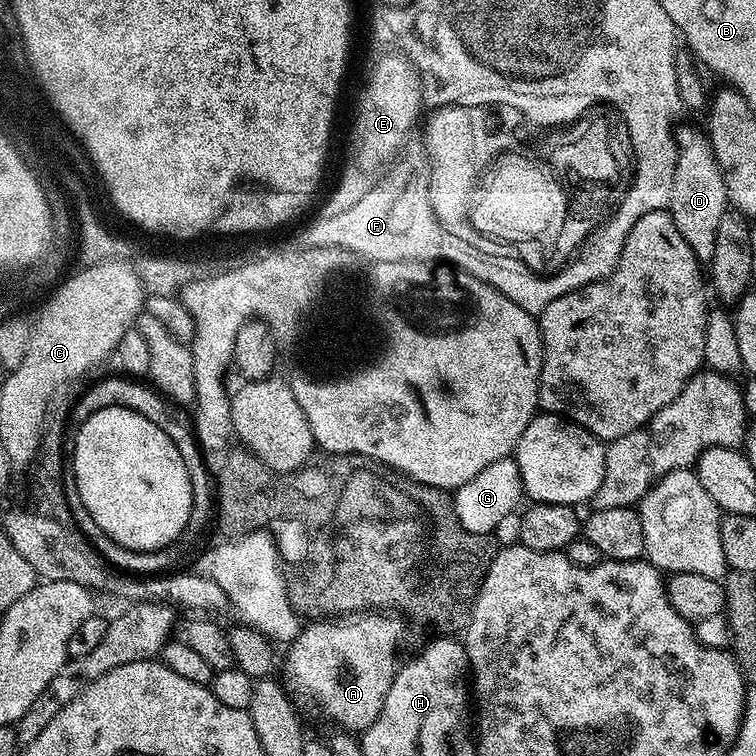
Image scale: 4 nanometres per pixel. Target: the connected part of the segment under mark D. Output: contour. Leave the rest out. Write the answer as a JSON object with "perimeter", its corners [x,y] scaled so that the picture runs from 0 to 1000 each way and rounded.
{"perimeter":[[[905,167],[893,176],[896,205],[882,279],[892,288],[892,299],[897,299],[897,310],[902,310],[913,331],[918,331],[921,343],[940,347],[950,294],[955,294],[958,282],[966,275],[959,238],[943,204],[942,190],[927,171],[925,173],[915,167]]]}

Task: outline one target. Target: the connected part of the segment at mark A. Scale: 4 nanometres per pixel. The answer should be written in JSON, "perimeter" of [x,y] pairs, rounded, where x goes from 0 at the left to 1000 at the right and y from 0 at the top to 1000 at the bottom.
{"perimeter":[[[476,812],[456,820],[460,820],[456,825],[415,825],[417,823],[413,823],[407,825],[409,831],[407,827],[398,829],[390,847],[380,858],[382,862],[378,905],[388,917],[394,915],[410,930],[419,931],[444,956],[444,960],[463,970],[476,971],[497,954],[511,929],[511,918],[526,888],[524,856],[534,841],[536,821],[524,812]]]}

